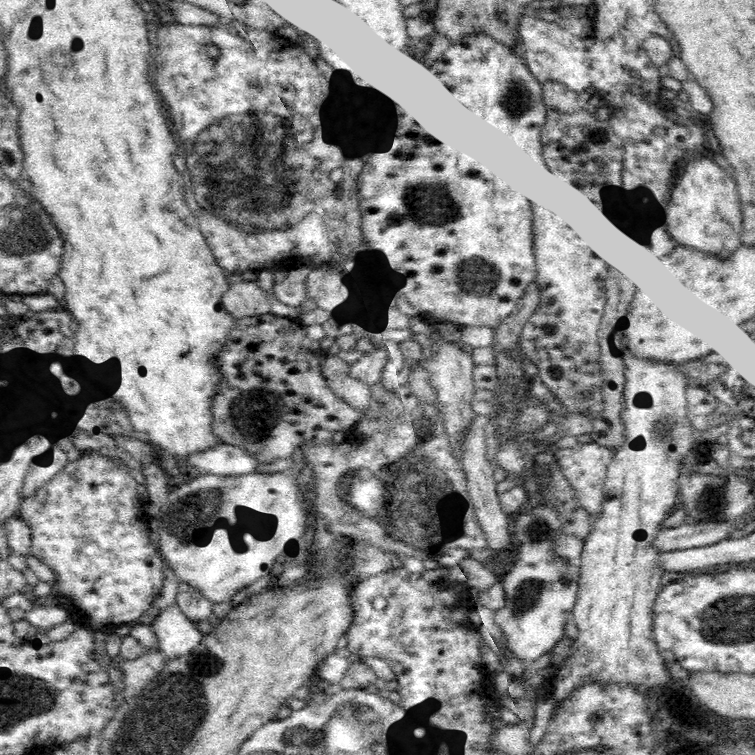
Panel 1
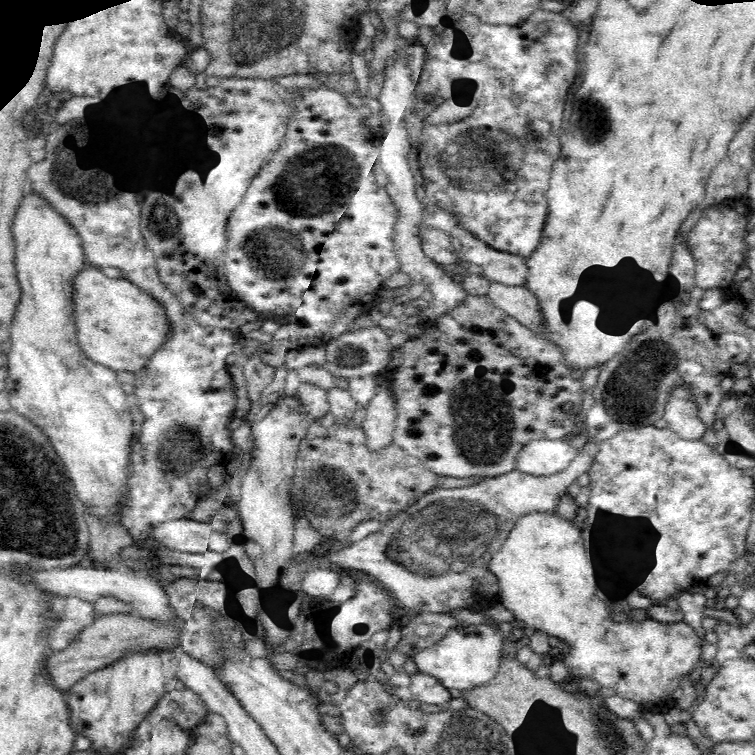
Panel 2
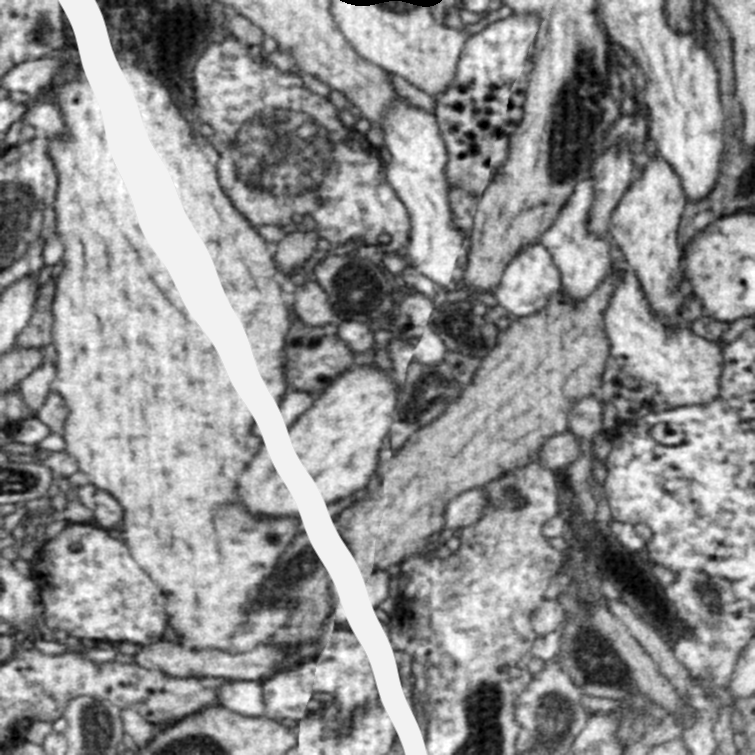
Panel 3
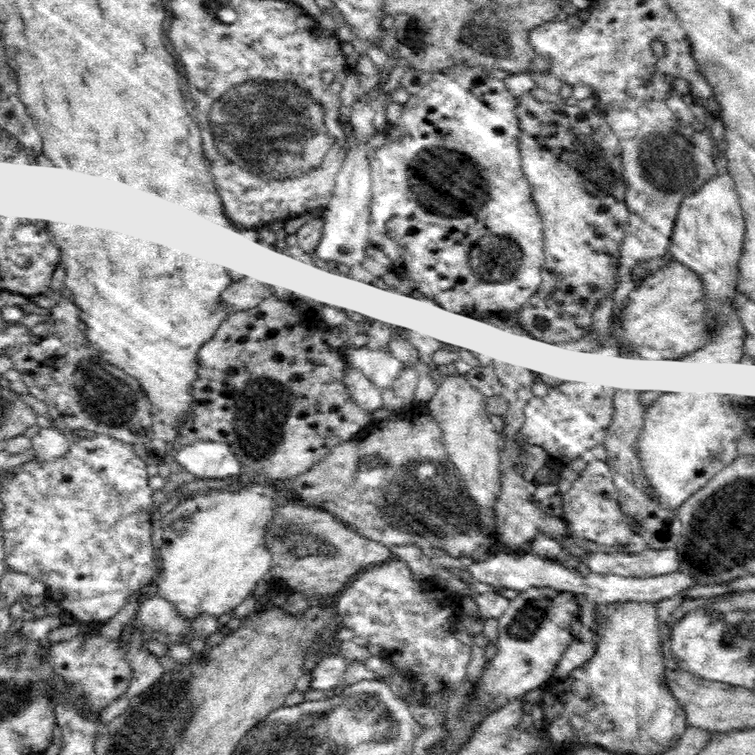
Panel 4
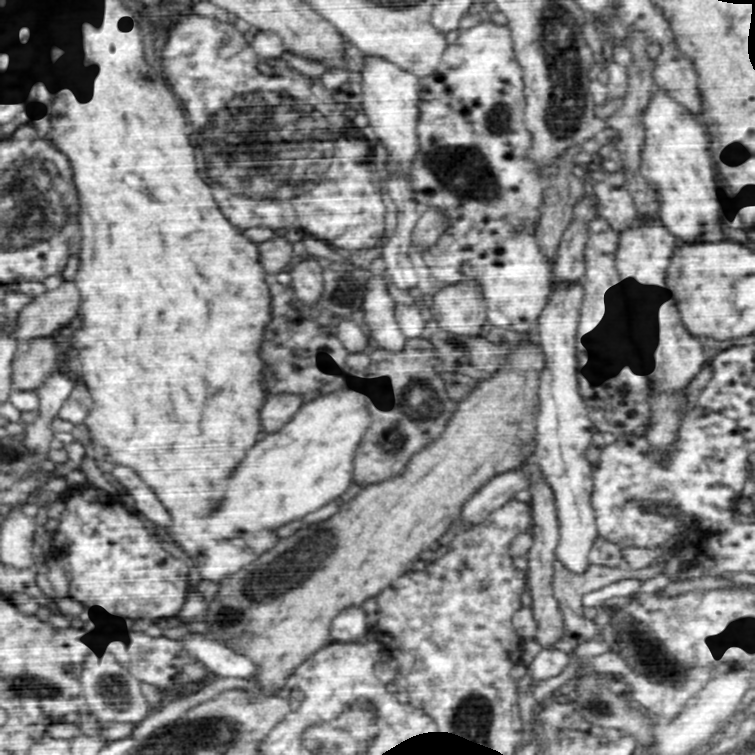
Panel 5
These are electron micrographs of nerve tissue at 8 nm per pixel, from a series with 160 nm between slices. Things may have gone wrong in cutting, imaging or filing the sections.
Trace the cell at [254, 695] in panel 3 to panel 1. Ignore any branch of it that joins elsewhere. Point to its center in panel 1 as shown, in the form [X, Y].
[176, 636]

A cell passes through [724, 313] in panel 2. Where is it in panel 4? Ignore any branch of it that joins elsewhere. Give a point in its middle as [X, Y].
[9, 335]

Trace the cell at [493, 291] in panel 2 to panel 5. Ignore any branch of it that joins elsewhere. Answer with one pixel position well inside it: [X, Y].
[276, 254]

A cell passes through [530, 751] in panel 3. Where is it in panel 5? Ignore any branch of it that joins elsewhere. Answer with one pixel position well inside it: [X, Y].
[550, 663]

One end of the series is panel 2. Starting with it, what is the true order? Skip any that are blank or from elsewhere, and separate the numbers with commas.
2, 4, 1, 5, 3

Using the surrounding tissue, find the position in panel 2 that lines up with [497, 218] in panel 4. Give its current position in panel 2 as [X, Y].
[265, 217]

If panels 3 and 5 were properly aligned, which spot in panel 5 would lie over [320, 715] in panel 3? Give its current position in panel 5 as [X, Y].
[329, 723]

